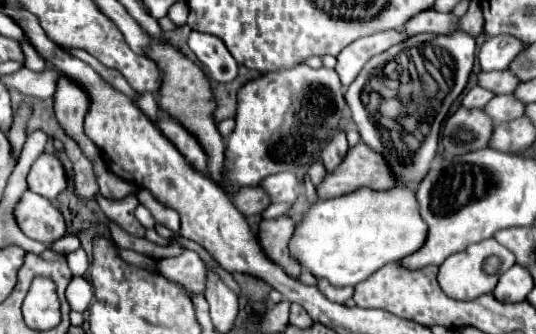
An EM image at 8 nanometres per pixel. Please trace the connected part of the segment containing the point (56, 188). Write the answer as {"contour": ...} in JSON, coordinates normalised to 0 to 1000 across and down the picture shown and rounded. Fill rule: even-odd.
{"contour":[[[78,458],[52,518],[52,566],[101,602],[104,584],[123,560],[123,524],[116,506],[116,488],[104,464]]]}

